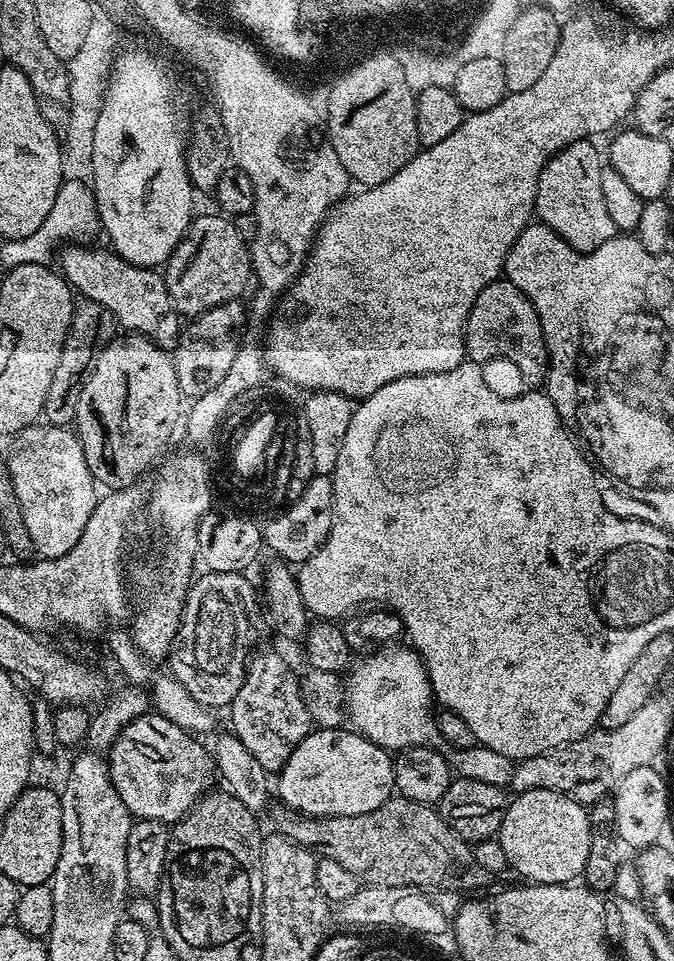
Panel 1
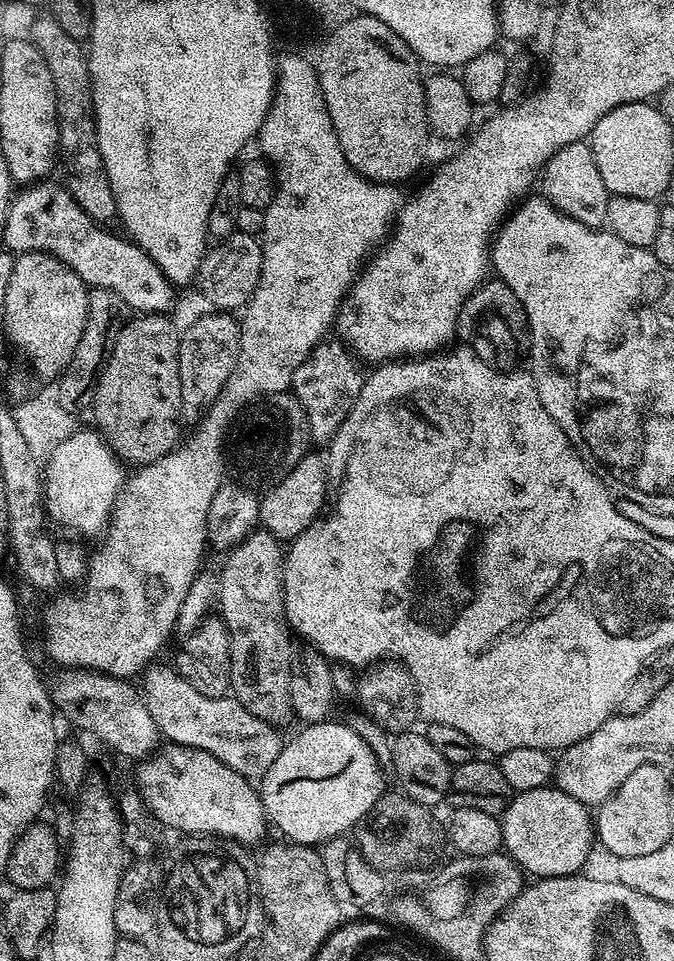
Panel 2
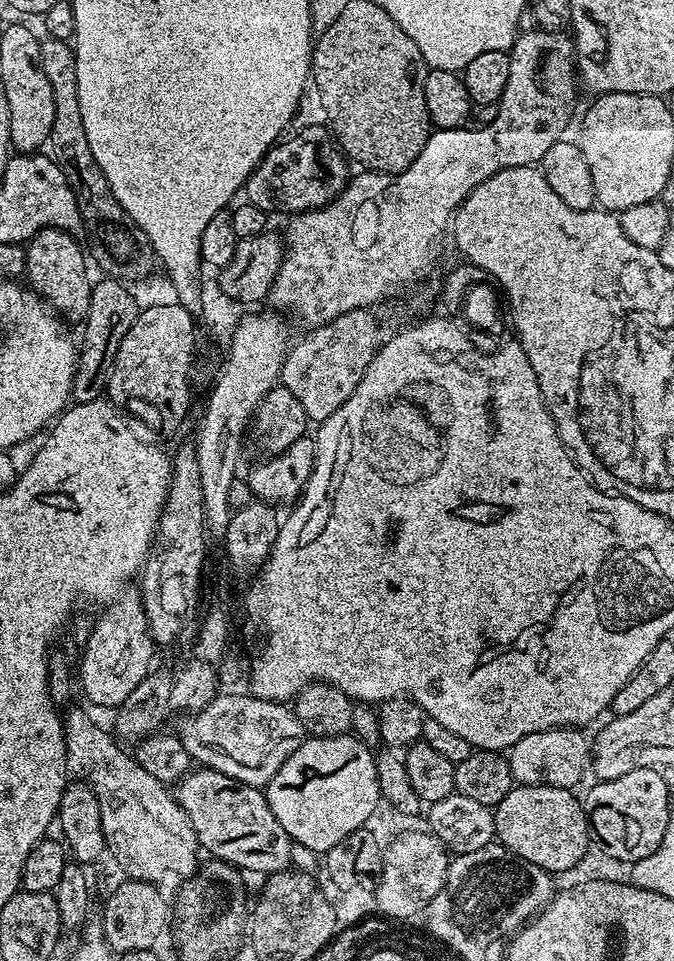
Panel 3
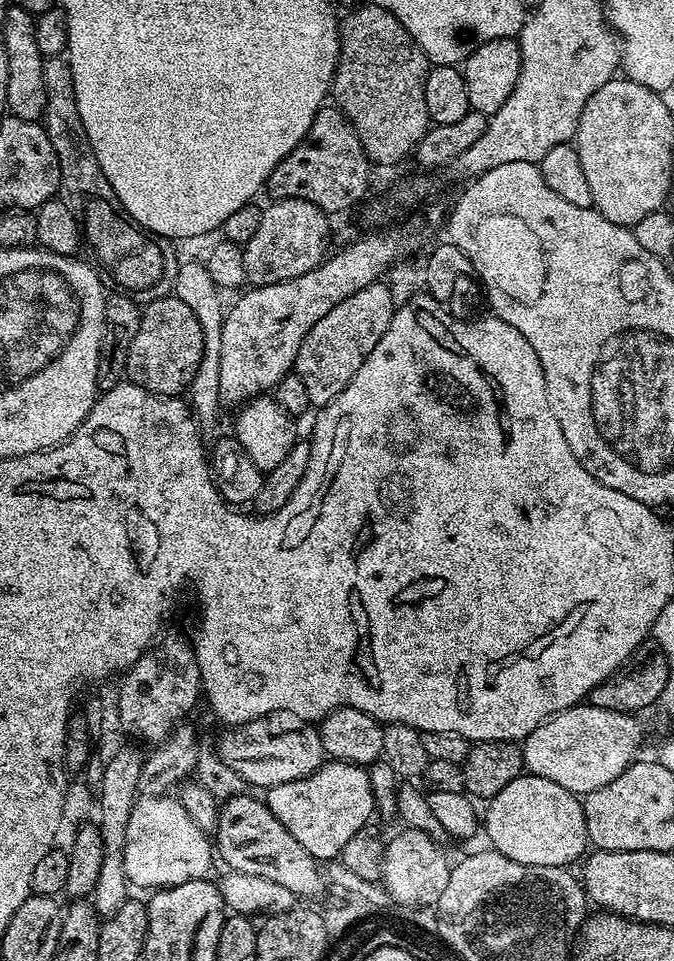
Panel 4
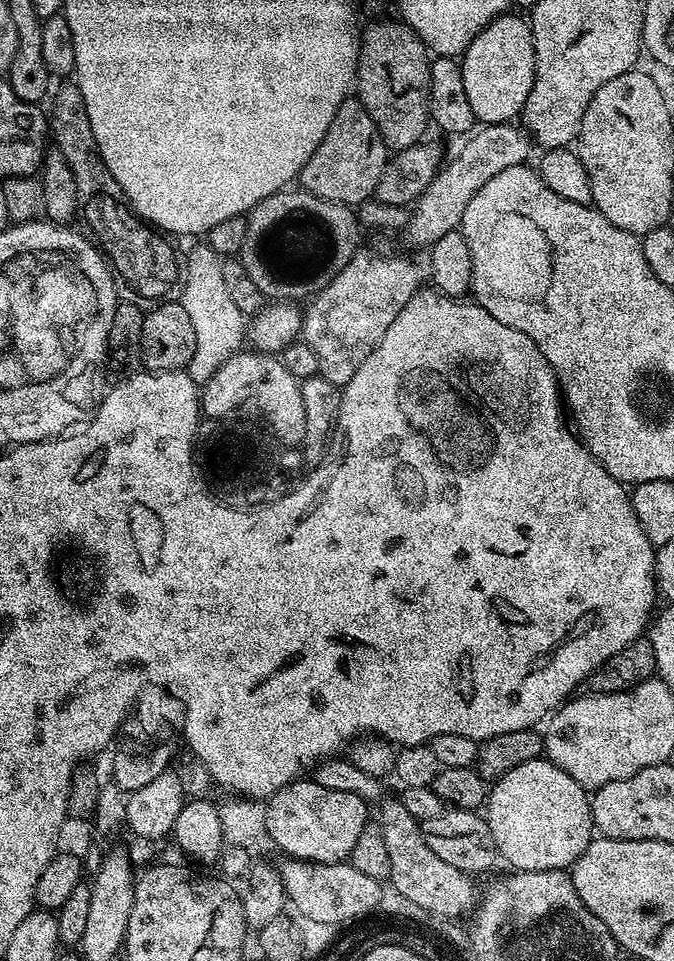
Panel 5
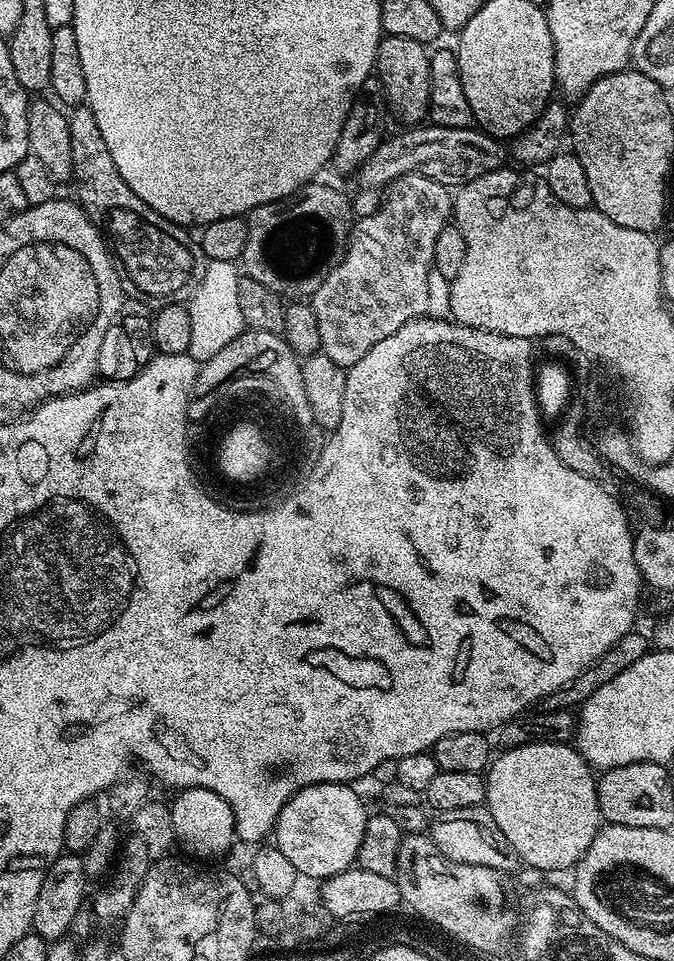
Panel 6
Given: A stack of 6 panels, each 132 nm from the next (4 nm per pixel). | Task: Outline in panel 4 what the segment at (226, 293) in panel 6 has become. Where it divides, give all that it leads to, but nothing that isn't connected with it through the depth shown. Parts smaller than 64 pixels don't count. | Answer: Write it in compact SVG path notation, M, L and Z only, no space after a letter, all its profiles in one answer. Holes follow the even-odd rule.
M184 260L181 263L178 274L176 275L176 287L174 294L182 302L186 302L186 306L190 306L190 310L194 310L194 318L198 318L198 322L202 326L202 334L204 335L204 353L202 354L202 362L198 366L198 370L192 379L192 385L189 386L186 393L187 403L192 409L192 415L198 421L201 429L207 430L216 424L216 418L222 410L222 403L219 396L219 358L221 353L222 328L226 304L220 301L222 296L221 289L208 273L207 266L199 260Z

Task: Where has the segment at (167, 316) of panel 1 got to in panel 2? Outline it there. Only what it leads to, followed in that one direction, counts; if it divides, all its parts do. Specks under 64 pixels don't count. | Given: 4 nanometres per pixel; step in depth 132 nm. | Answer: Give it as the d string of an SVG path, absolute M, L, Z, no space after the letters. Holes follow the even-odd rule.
M38 182L33 186L25 187L21 191L24 193L21 196L19 193L13 199L12 205L8 208L6 226L2 229L3 247L13 254L49 252L51 256L58 258L66 266L70 266L70 270L74 270L74 274L78 274L78 278L82 278L82 282L89 288L105 288L118 294L118 298L122 298L122 302L126 302L133 313L171 313L172 303L176 300L175 294L172 293L174 285L172 281L165 278L163 270L139 246L132 243L131 239L125 238L123 235L115 236L112 232L103 232L100 229L103 227L97 221L89 218L73 202L67 187L60 185L59 188L56 184L48 183L52 182Z

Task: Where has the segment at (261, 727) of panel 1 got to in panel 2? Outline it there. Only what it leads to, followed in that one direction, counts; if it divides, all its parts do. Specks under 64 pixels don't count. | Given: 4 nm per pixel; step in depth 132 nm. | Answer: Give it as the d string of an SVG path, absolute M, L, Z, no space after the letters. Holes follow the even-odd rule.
M254 530L227 556L220 584L218 580L218 612L228 628L231 695L264 723L273 726L293 723L290 658L294 636L284 617L285 549L268 532Z

